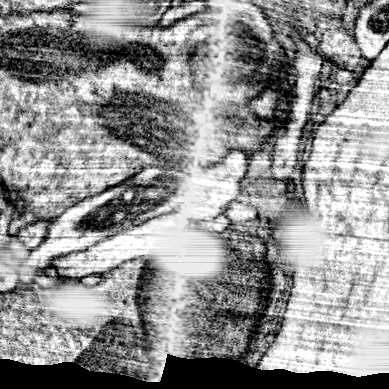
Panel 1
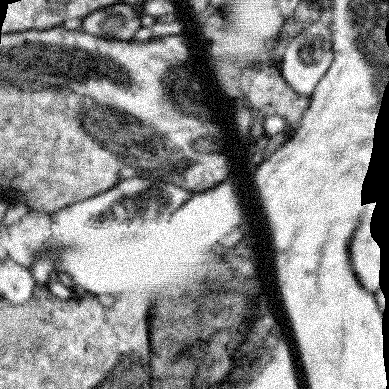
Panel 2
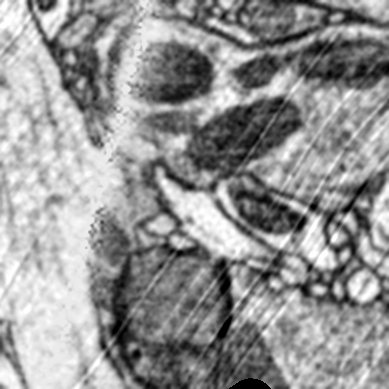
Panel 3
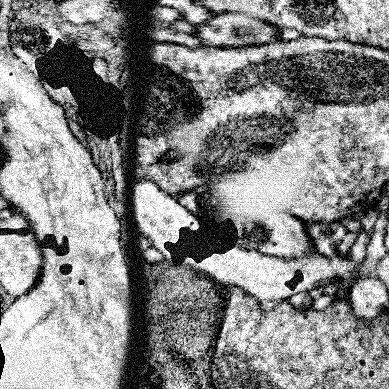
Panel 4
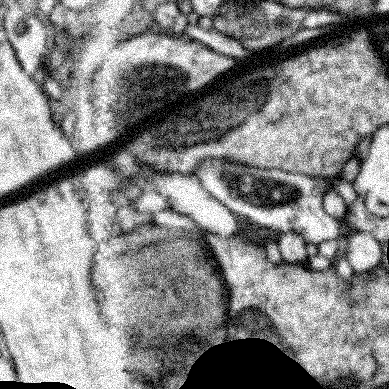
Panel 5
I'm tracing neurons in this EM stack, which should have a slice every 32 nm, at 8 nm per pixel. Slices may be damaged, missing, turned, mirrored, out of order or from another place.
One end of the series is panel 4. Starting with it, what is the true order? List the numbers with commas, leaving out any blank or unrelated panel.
4, 2, 1, 3, 5

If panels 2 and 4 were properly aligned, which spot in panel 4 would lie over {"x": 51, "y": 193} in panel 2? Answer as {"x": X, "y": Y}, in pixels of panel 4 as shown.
{"x": 318, "y": 206}

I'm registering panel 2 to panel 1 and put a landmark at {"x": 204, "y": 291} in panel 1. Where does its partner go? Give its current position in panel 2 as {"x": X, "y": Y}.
{"x": 202, "y": 325}

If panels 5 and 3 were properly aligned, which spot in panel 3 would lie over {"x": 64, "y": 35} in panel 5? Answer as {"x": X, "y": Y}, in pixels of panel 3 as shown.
{"x": 87, "y": 9}

